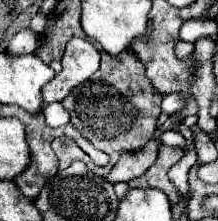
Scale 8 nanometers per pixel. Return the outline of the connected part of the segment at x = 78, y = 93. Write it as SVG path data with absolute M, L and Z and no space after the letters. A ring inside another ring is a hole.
M100 50L102 62L88 82L76 86L62 106L70 114L70 124L90 140L98 150L110 156L110 162L104 168L94 168L96 174L106 176L126 152L142 150L148 144L156 130L156 120L160 116L162 96L156 94L150 80L144 76L144 64L132 52L122 52L118 58L112 58L108 52Z

